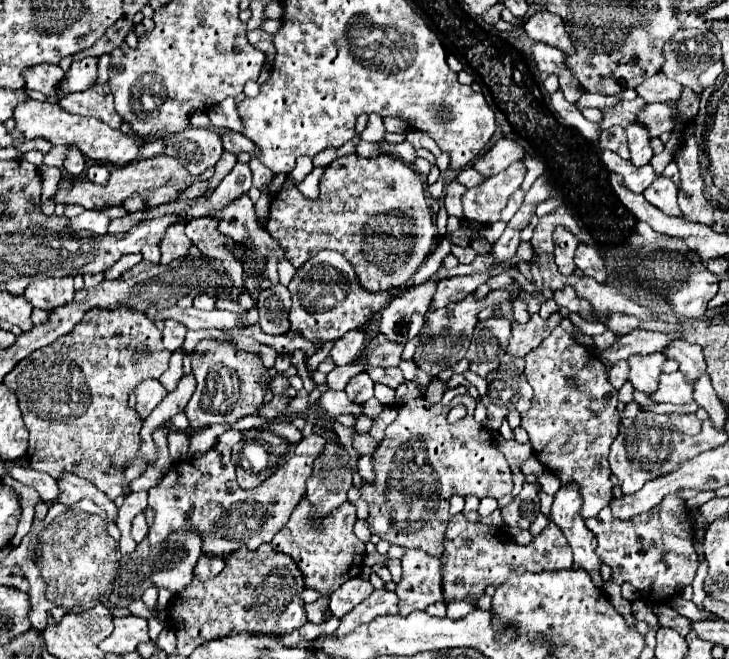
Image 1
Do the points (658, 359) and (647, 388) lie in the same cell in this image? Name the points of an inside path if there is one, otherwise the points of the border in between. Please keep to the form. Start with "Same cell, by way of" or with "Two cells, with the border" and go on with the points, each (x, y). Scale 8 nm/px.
Same cell, by way of (646, 374)

